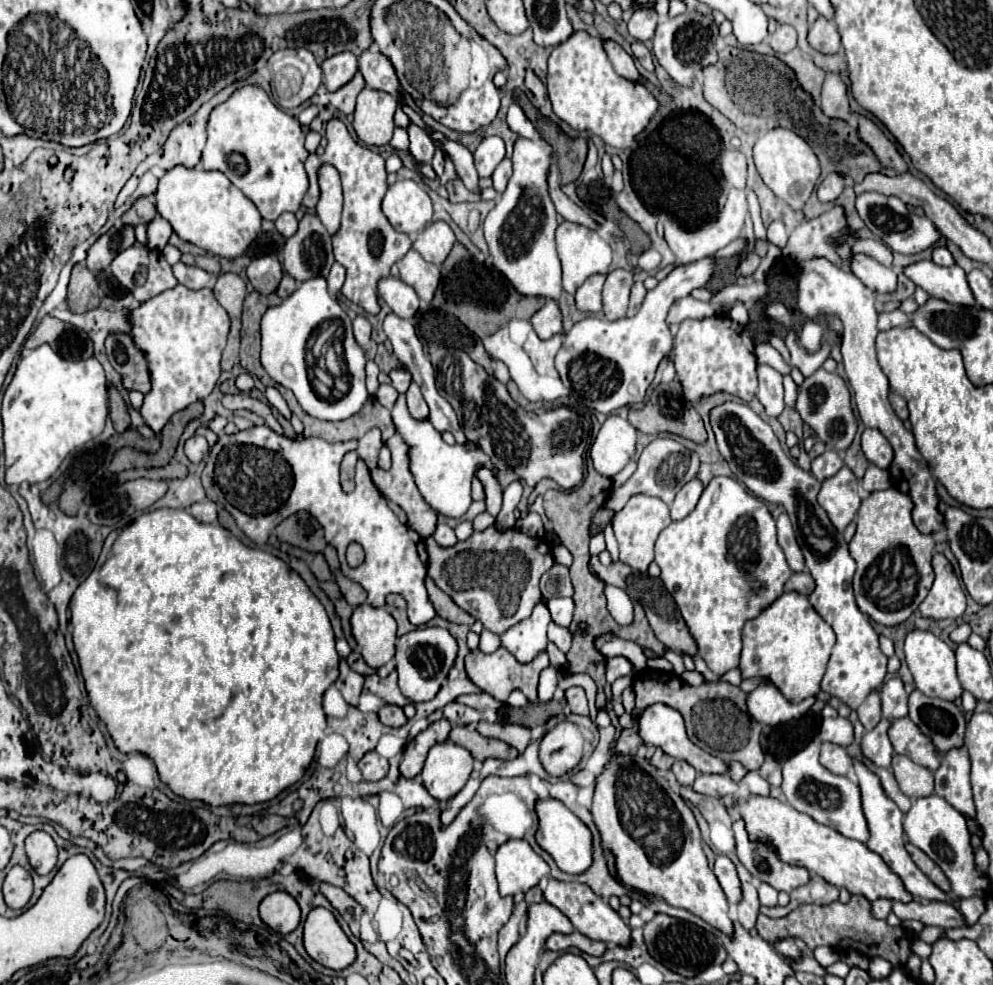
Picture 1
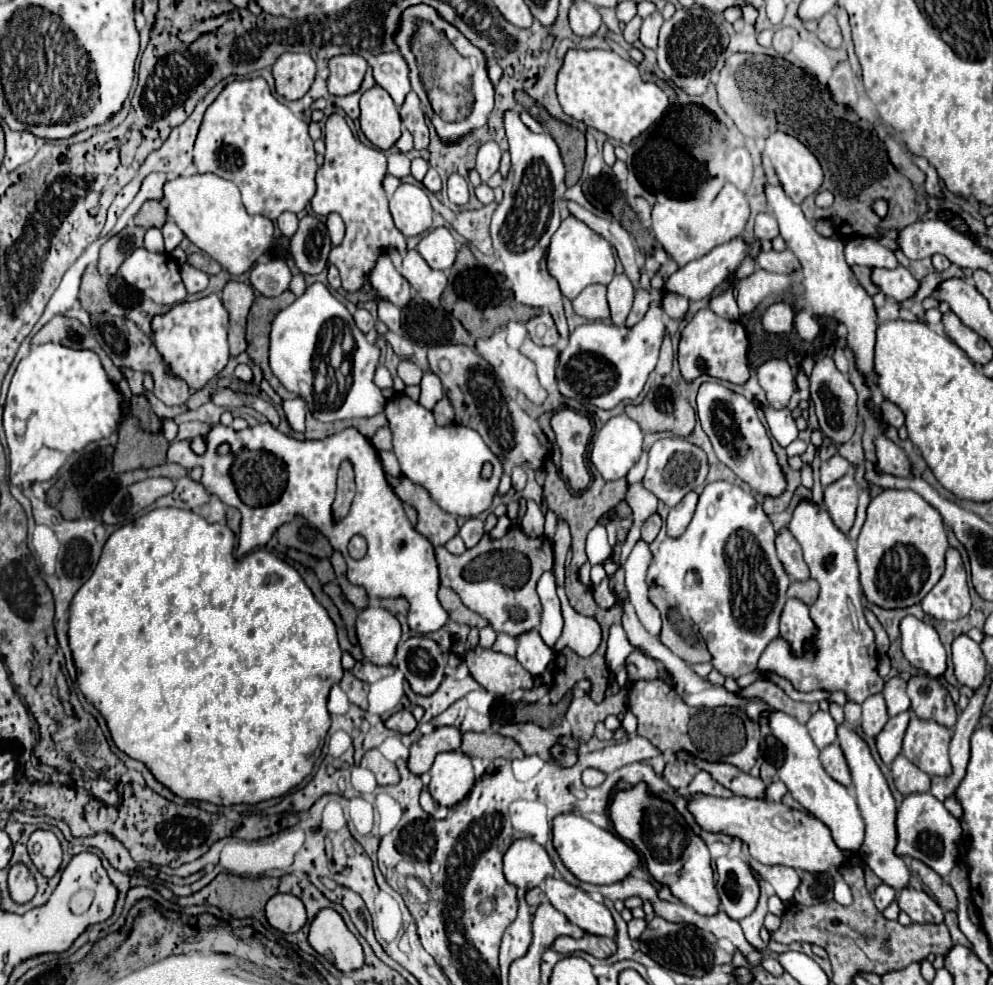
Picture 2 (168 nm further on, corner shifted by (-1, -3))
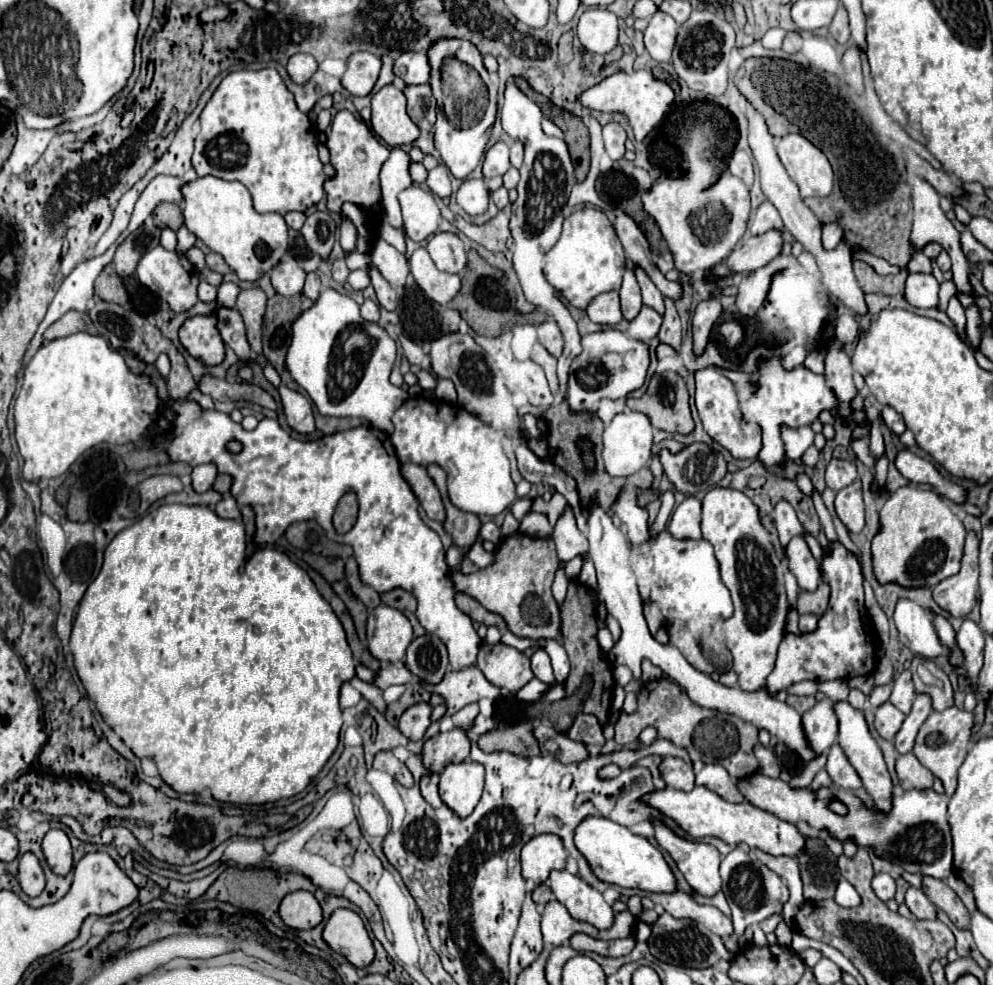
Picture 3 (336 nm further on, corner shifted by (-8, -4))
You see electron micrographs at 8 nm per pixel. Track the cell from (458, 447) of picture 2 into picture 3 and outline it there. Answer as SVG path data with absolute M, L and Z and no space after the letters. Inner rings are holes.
M411 396L393 414L393 424L395 432L391 434L391 442L399 462L415 462L421 466L439 464L447 472L449 496L459 510L477 516L497 516L515 502L515 484L501 440L475 414L439 398Z

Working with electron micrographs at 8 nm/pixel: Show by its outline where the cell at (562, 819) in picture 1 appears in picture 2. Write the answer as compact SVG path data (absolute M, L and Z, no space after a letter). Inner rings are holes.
M574 813L556 815L552 819L552 833L554 833L552 839L554 849L560 855L564 867L580 881L594 883L594 885L610 885L624 879L634 867L640 865L638 853L626 841L622 841L612 831L596 827L594 823L590 823L580 815Z

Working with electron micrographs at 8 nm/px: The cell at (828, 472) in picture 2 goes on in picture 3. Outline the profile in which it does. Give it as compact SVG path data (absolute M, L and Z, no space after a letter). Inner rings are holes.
M833 458L827 464L827 472L825 472L825 482L831 490L839 492L841 488L849 486L853 480L857 478L857 468L851 460L837 460Z

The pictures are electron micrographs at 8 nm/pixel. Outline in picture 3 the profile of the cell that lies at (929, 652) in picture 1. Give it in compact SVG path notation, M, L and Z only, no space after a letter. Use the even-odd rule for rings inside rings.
M901 598L893 614L895 626L899 630L899 640L921 658L935 658L943 652L941 640L933 628L933 622L917 602Z

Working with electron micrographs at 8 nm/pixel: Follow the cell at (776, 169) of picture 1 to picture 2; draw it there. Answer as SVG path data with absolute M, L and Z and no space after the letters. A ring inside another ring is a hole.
M772 133L766 139L766 147L764 147L764 157L770 161L772 171L776 181L780 183L780 187L784 189L784 193L794 201L794 203L802 203L808 195L816 193L822 185L824 173L822 167L818 163L818 159L808 151L808 147L804 147L796 137L790 137L786 133Z

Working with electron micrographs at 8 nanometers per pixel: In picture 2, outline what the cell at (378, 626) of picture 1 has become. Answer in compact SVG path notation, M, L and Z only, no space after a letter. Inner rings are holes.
M366 607L356 619L358 643L362 653L374 665L390 665L396 655L396 645L400 641L398 619L382 607Z

